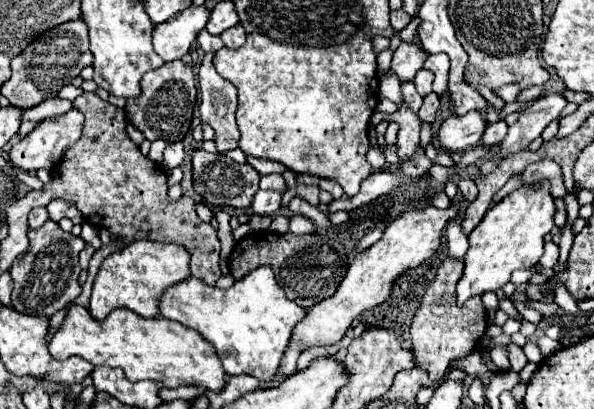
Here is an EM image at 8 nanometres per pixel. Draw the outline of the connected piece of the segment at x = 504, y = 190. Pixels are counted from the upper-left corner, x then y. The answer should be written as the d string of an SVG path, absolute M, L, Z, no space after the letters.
M516 174L513 175L508 182L499 190L493 197L493 203L498 203L501 201L505 196L512 193L514 190L522 186L522 182L520 179L520 175Z

